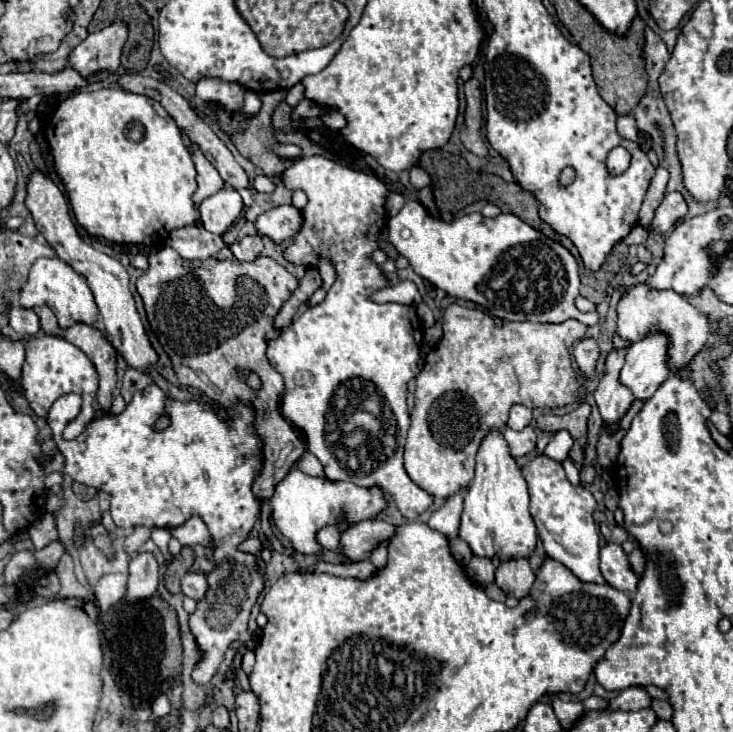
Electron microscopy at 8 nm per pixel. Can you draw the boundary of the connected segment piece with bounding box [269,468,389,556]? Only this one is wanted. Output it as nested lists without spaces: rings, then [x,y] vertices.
[[[293,468],[283,480],[277,482],[275,494],[269,500],[271,510],[273,510],[273,522],[291,542],[295,552],[313,556],[321,554],[323,546],[317,542],[317,532],[325,526],[339,524],[339,516],[351,526],[363,522],[363,520],[373,520],[379,512],[387,510],[389,500],[385,498],[385,492],[379,486],[371,488],[361,488],[353,482],[333,482],[329,478],[313,478],[303,474],[299,468]]]

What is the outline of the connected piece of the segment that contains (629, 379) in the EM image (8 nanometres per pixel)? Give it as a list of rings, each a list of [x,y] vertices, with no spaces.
[[[655,334],[631,344],[619,382],[633,392],[635,400],[647,402],[667,376],[667,336]]]

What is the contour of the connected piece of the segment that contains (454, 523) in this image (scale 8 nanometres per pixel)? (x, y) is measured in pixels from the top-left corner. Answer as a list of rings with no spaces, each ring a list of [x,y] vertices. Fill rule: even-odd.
[[[461,488],[457,494],[449,496],[445,504],[429,518],[429,528],[439,530],[449,540],[455,540],[459,536],[459,514],[463,510],[463,498],[467,494],[467,488]]]

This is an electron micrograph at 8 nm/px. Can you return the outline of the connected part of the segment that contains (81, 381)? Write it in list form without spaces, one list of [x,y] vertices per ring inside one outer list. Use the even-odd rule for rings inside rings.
[[[43,336],[43,338],[31,338],[25,348],[25,362],[23,362],[23,390],[29,400],[29,406],[39,418],[47,418],[49,408],[53,402],[69,392],[75,392],[83,398],[79,422],[87,424],[91,418],[95,418],[95,394],[97,394],[97,370],[89,356],[77,348],[75,344],[67,342],[61,336]]]

